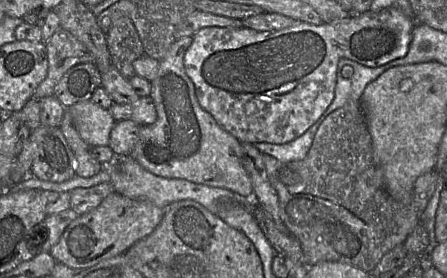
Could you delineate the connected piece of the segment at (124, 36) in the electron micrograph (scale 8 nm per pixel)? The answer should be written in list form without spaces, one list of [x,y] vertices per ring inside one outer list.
[[[128,17],[116,20],[109,29],[107,46],[112,65],[125,79],[135,75],[133,62],[144,55],[139,35]]]

